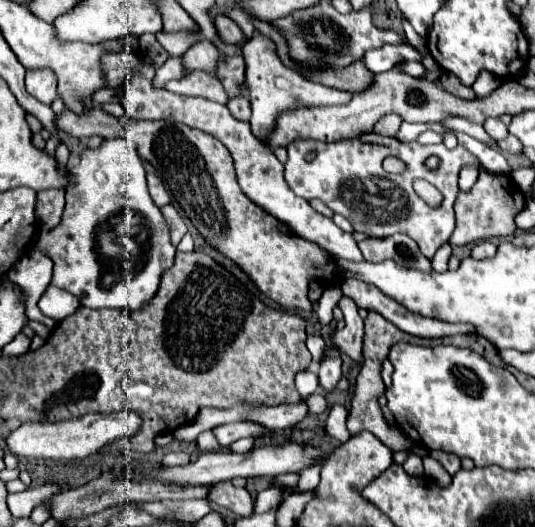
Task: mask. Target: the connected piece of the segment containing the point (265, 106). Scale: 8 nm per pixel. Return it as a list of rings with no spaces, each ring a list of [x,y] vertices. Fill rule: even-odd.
[[[254,34],[244,46],[244,60],[246,60],[246,86],[248,86],[248,98],[250,98],[250,106],[252,106],[252,118],[250,118],[250,126],[252,126],[252,134],[256,138],[260,138],[260,142],[264,146],[270,148],[268,138],[276,128],[276,120],[280,118],[280,114],[284,112],[292,112],[298,108],[318,108],[318,106],[338,106],[338,104],[348,104],[352,100],[350,92],[342,92],[342,90],[334,90],[310,80],[304,80],[300,74],[296,74],[294,70],[282,66],[278,54],[276,54],[276,46],[274,42],[270,42],[270,38],[264,38],[262,34]]]

